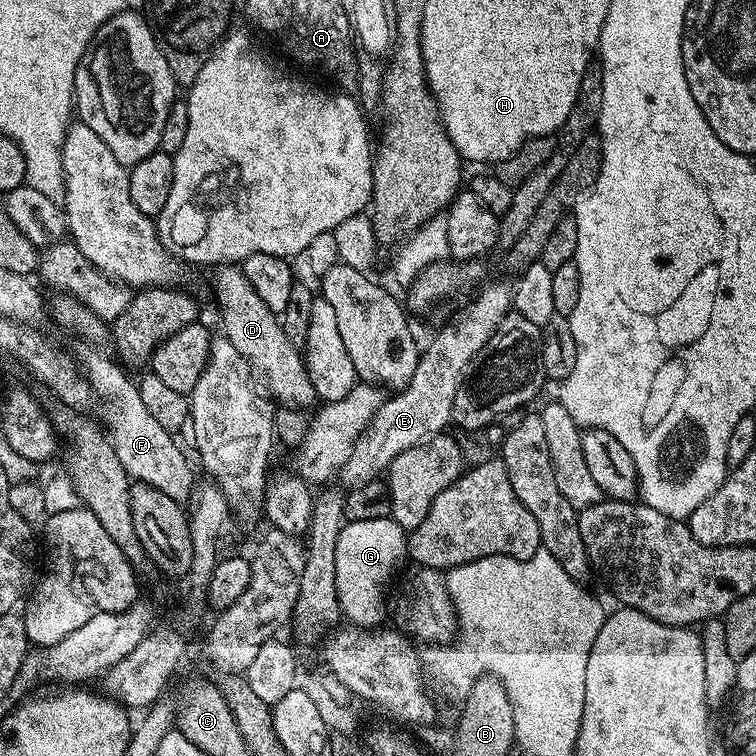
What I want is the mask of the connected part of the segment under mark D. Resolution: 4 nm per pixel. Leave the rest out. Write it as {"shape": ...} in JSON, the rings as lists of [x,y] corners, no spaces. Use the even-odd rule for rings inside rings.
{"shape":[[[219,265],[213,272],[212,286],[216,304],[220,307],[220,320],[224,323],[223,336],[234,345],[238,354],[242,354],[242,358],[246,358],[246,362],[250,362],[252,371],[262,381],[273,401],[301,410],[311,409],[318,400],[312,379],[308,377],[301,349],[286,338],[279,315],[272,312],[266,302],[262,302],[239,265]]]}

